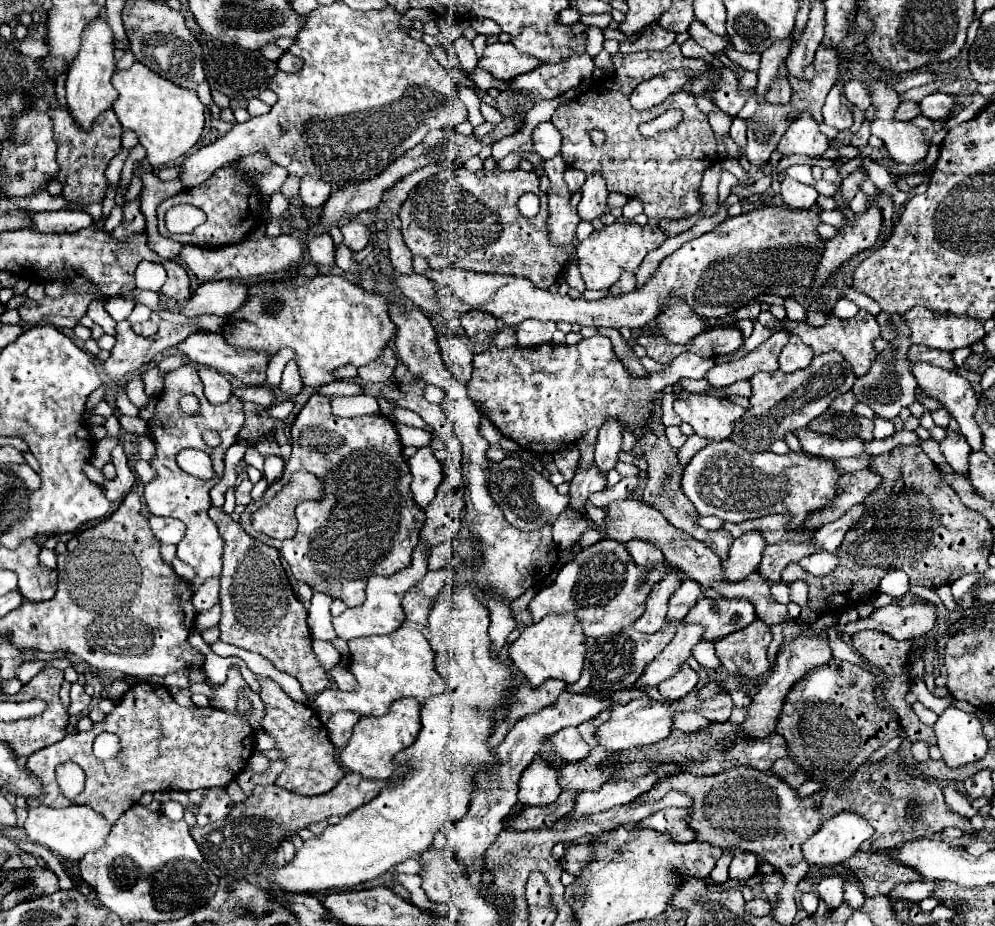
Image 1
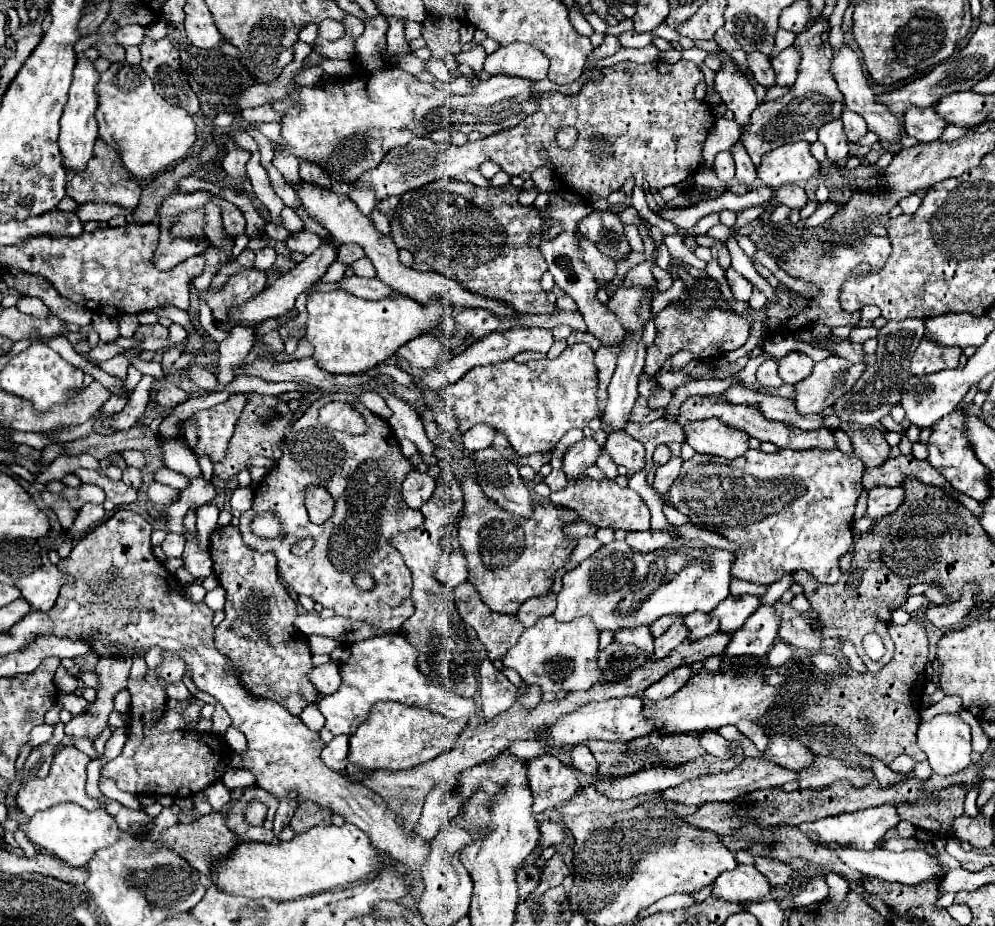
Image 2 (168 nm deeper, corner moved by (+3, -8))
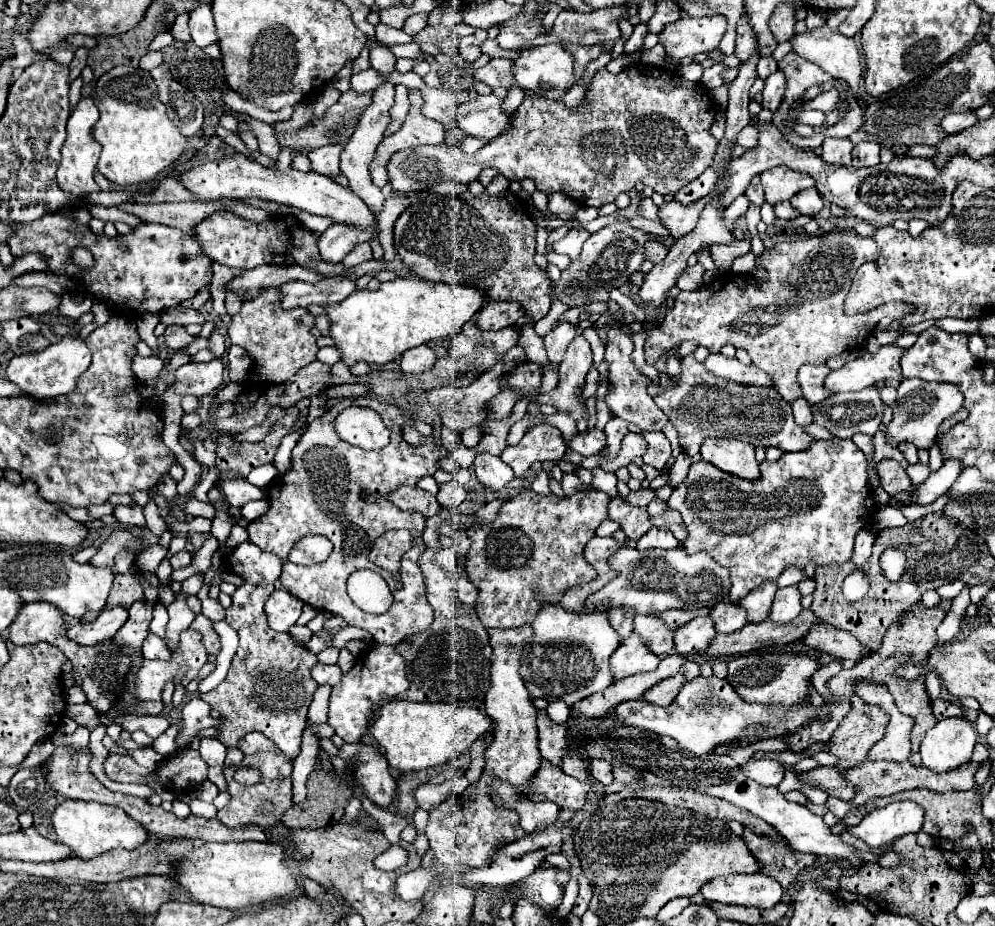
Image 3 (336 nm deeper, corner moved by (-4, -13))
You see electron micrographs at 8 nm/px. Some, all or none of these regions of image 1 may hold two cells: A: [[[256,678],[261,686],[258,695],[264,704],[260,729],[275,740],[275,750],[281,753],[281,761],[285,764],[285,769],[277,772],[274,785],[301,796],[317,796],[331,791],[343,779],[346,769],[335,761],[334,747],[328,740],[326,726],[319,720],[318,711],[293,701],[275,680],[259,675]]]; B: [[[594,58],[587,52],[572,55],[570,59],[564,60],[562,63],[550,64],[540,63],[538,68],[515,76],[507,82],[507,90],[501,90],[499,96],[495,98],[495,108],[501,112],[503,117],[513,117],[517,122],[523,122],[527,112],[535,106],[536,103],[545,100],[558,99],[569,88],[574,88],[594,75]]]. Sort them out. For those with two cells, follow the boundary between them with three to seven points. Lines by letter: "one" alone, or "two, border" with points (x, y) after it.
A: one
B: one

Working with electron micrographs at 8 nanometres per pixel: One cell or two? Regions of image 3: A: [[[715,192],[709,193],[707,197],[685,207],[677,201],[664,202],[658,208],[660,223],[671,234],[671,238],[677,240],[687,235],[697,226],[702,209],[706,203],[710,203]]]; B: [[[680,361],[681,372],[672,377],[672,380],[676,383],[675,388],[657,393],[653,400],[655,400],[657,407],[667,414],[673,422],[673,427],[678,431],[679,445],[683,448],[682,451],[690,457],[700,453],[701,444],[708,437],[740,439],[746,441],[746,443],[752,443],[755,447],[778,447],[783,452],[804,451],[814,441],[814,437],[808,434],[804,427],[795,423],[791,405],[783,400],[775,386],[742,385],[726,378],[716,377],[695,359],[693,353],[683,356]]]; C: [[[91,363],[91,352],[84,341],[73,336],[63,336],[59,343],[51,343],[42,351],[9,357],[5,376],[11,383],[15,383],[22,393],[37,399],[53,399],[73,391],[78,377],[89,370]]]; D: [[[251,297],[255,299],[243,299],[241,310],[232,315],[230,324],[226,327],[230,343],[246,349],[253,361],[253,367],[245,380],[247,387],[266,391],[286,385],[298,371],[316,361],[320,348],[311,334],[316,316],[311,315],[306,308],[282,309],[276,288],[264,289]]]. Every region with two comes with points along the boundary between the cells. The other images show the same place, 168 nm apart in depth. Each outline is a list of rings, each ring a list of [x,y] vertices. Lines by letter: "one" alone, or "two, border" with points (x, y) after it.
A: one
B: one
C: one
D: one

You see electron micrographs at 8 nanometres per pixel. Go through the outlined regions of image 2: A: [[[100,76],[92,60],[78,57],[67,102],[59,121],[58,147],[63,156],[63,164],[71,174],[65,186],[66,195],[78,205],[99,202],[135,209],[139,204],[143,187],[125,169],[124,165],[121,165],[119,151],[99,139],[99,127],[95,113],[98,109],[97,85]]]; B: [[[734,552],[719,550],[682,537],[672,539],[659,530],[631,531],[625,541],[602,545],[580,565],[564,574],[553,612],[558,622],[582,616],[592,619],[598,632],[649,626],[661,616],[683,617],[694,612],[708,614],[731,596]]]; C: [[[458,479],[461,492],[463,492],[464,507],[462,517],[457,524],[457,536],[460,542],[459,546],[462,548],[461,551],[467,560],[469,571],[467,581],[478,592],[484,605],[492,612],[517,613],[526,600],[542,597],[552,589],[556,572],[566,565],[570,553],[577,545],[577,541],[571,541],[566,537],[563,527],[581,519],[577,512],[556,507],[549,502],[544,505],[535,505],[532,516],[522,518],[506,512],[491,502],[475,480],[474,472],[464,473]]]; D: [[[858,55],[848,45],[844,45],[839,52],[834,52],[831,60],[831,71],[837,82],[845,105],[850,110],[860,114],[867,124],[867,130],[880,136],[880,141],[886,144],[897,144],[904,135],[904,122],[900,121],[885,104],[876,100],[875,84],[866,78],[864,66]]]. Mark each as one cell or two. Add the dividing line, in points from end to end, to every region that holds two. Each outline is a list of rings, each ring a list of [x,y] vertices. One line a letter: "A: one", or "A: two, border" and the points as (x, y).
A: two, border (98, 139), (94, 143), (85, 167), (80, 172), (75, 172), (71, 175)
B: two, border (625, 540), (625, 543), (633, 551), (643, 553), (658, 549), (672, 541)
C: one
D: one

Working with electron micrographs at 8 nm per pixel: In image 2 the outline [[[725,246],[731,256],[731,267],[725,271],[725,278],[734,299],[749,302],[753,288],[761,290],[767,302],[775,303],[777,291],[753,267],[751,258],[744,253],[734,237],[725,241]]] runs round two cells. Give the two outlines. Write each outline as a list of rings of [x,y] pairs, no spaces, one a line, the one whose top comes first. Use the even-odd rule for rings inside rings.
[[[729,237],[729,239],[725,241],[725,246],[731,256],[731,267],[750,281],[754,287],[761,290],[766,296],[767,302],[775,303],[777,299],[776,289],[774,289],[753,267],[751,258],[740,248],[736,239],[734,237]]]
[[[732,267],[725,271],[725,278],[729,288],[734,296],[734,299],[749,302],[753,294],[754,286],[750,281],[745,279],[741,274],[736,272]]]

